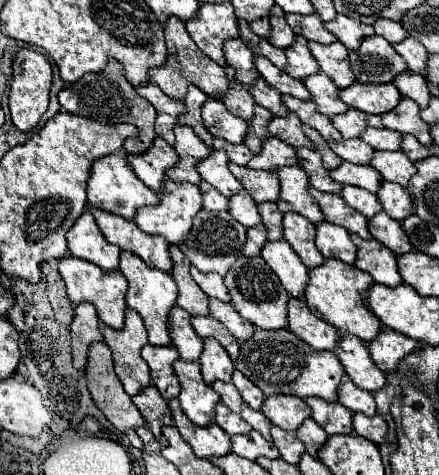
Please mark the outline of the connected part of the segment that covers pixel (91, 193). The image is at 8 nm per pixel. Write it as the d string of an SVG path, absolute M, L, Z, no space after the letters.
M122 152L118 154L108 154L104 158L98 158L90 166L90 178L88 178L88 202L96 208L102 208L112 214L120 214L128 220L134 220L136 208L146 206L146 204L156 204L158 194L152 192L144 182L136 178L132 168L126 162L126 156Z

